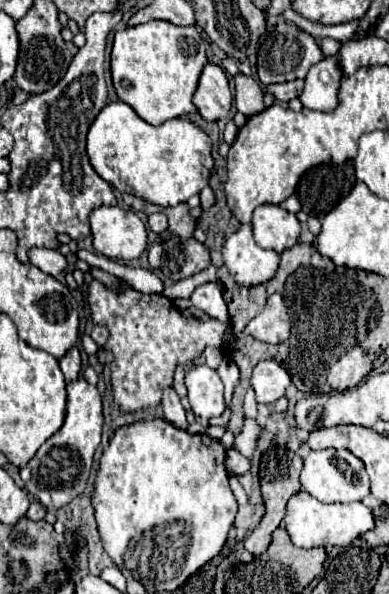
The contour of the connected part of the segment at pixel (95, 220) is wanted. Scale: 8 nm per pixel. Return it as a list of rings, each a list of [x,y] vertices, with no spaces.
[[[101,206],[91,212],[93,248],[117,260],[135,260],[147,248],[147,228],[133,210]]]

